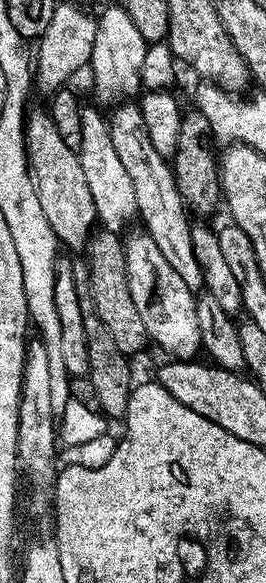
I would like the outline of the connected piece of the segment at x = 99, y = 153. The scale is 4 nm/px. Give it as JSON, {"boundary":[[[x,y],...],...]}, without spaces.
{"boundary":[[[84,108],[81,115],[81,147],[77,151],[81,171],[85,171],[85,179],[89,183],[89,191],[93,195],[95,216],[102,228],[122,234],[127,224],[137,217],[137,199],[133,192],[133,179],[125,172],[121,159],[113,148],[113,139],[109,135],[109,121],[95,109]]]}

